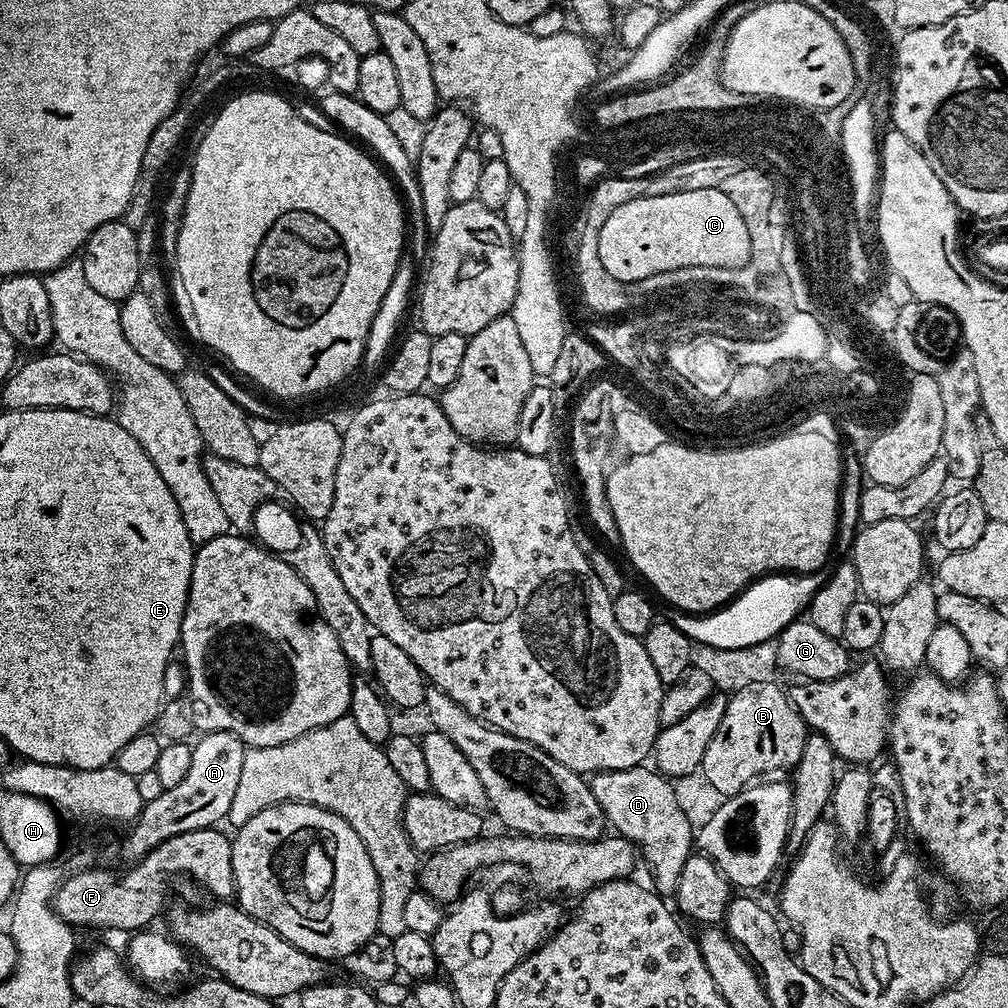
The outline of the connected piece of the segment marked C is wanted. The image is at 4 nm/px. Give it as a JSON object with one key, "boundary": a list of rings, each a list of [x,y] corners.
{"boundary":[[[720,188],[710,190],[686,190],[661,196],[639,196],[626,206],[618,206],[602,234],[598,234],[598,258],[610,274],[622,284],[638,279],[650,278],[651,275],[666,271],[681,270],[683,267],[718,267],[740,270],[750,258],[750,234],[746,234],[746,222],[730,198]]]}

